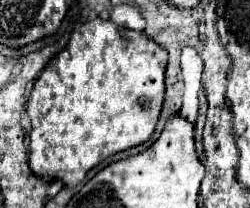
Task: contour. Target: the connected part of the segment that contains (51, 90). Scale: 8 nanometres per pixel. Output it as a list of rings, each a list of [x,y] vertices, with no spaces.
[[[100,17],[88,19],[76,27],[66,49],[60,51],[40,73],[26,103],[26,113],[32,125],[28,133],[28,163],[38,177],[58,179],[66,187],[76,187],[92,167],[110,155],[146,143],[154,133],[164,103],[168,51],[144,33],[134,31],[134,39],[128,39],[128,33],[132,31],[118,27],[112,21],[102,21]]]

